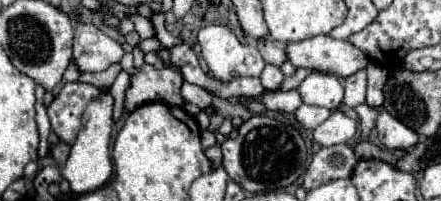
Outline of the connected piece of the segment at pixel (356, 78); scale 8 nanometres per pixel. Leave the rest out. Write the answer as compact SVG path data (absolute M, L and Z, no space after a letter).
M361 69L345 79L345 97L343 103L347 107L357 107L365 103L365 89L367 89L367 71Z

